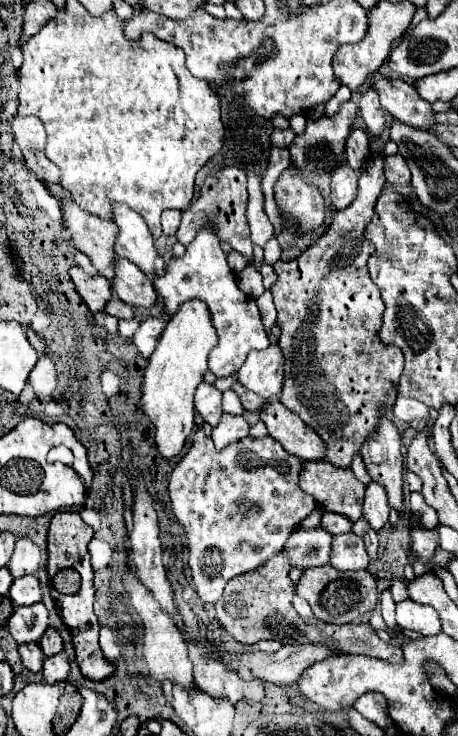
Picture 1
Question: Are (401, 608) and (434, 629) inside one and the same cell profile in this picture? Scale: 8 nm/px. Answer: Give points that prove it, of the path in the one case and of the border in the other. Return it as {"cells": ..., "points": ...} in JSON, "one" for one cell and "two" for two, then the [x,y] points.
{"cells":"one","points":[[417,618]]}

